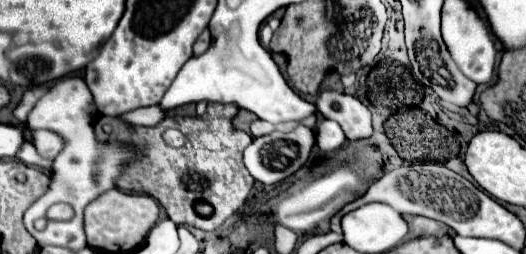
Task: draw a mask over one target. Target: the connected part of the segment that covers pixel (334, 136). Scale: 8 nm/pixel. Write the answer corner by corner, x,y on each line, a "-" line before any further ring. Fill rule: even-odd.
321,120
317,126
317,146
323,152
333,152
345,142
345,134
341,126
333,120

